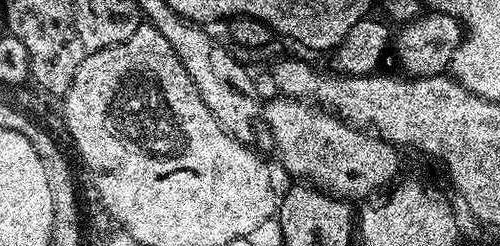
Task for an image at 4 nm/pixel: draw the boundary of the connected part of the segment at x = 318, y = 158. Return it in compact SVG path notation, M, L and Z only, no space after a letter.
M275 94L268 104L266 101L262 105L261 120L265 128L267 124L267 132L271 135L271 144L275 147L280 166L289 175L295 176L291 178L306 182L321 192L356 202L378 188L386 189L399 172L401 152L396 145L370 130L346 124L341 117L322 106Z

